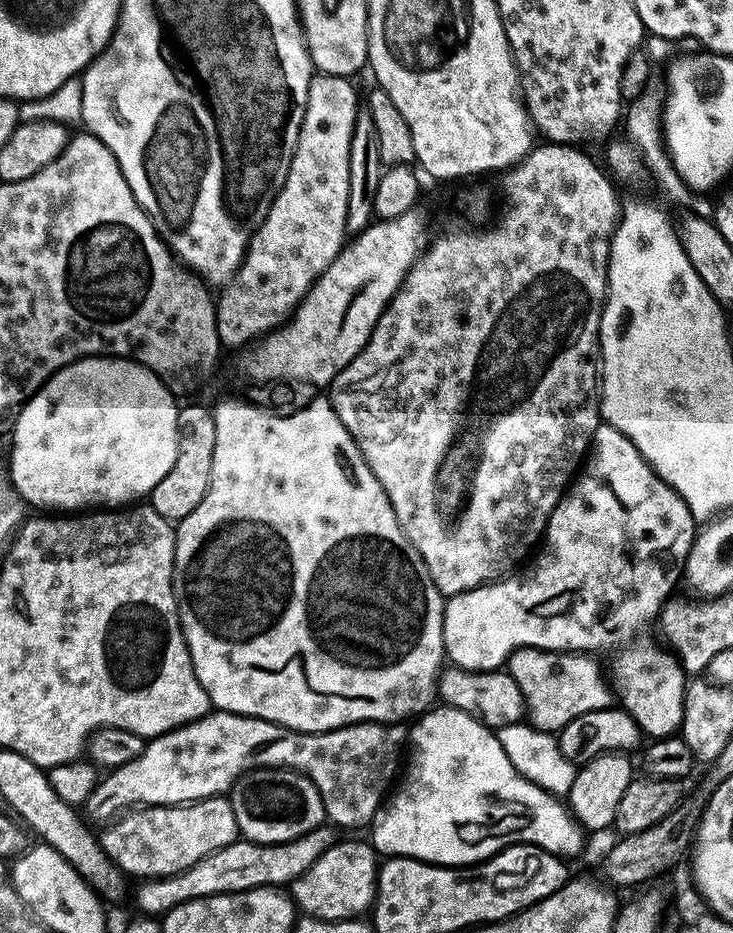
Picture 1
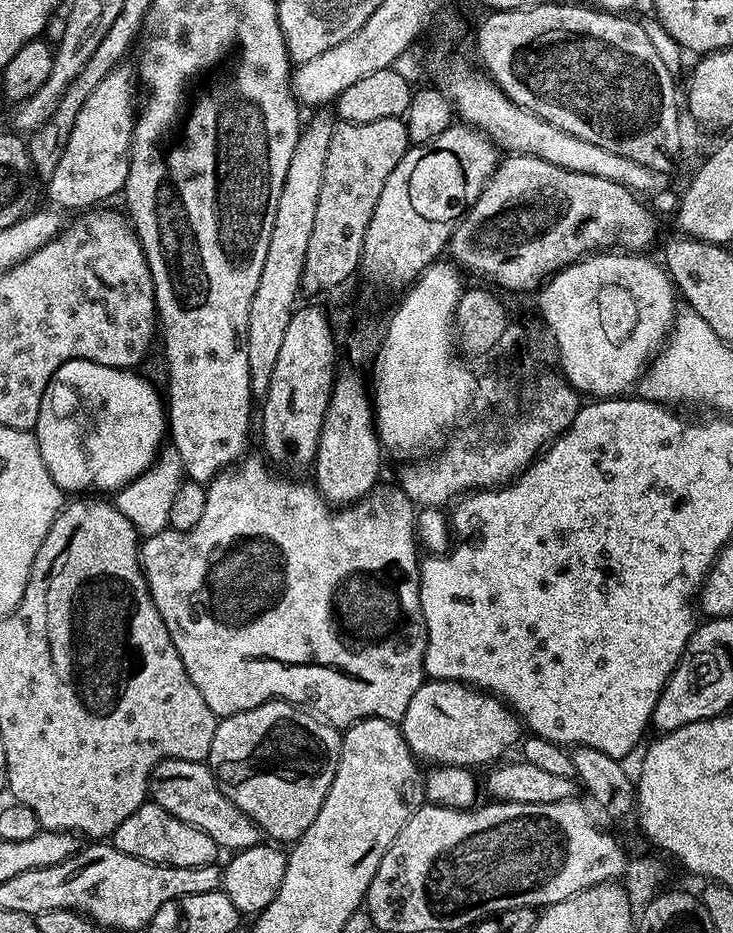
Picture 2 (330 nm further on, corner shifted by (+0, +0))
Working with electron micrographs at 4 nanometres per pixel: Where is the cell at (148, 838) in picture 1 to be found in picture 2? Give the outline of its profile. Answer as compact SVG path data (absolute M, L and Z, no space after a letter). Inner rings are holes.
M151 802L141 804L126 822L116 827L116 831L110 837L113 848L122 850L122 854L136 856L139 860L149 860L152 864L169 864L170 866L206 866L216 864L218 849L214 838L202 830L198 830L193 824L182 822L174 818L162 806Z

